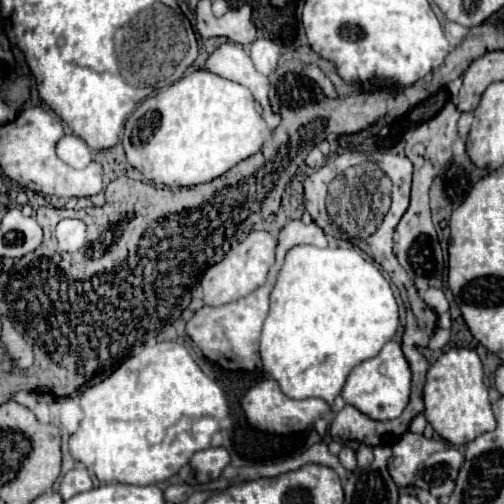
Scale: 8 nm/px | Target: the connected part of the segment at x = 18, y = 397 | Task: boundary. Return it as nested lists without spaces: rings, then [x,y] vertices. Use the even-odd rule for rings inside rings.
[[[19,391],[19,393],[15,393],[15,397],[13,397],[19,405],[25,405],[25,407],[29,407],[29,409],[33,409],[35,405],[37,405],[37,395],[35,393],[29,393],[29,391]]]

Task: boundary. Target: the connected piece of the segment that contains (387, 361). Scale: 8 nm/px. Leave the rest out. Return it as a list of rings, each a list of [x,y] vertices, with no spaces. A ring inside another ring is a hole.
[[[389,341],[385,343],[385,347],[377,357],[359,363],[349,373],[341,397],[345,399],[345,403],[357,407],[361,413],[369,415],[371,419],[385,421],[385,419],[397,419],[397,415],[401,415],[405,403],[409,403],[409,391],[411,391],[409,363],[401,351],[401,345],[397,341]]]

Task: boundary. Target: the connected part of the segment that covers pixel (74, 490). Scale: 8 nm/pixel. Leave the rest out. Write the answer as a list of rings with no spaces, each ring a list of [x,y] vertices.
[[[73,469],[73,471],[69,471],[69,473],[61,479],[59,493],[61,493],[61,497],[67,501],[67,499],[71,499],[73,495],[83,493],[83,491],[89,491],[89,489],[93,489],[93,481],[91,481],[89,473],[83,471],[83,469]]]

